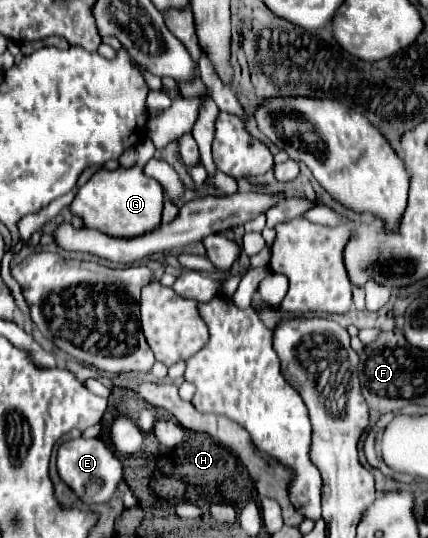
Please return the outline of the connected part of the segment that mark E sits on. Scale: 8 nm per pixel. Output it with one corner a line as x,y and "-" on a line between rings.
76,438
64,442
58,448
56,466
62,482
66,482
66,486
88,506
112,500
118,492
118,486
124,482
120,460
114,456
114,452
110,452
110,446
100,438

